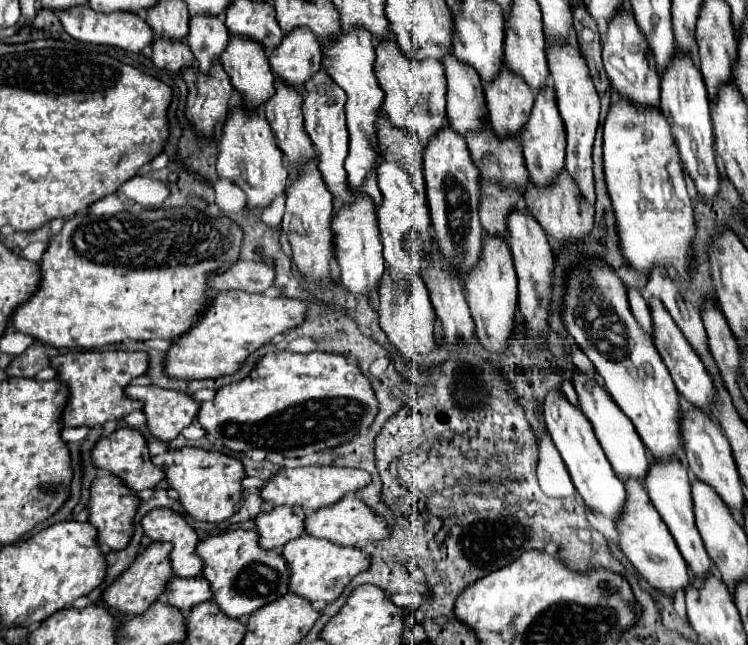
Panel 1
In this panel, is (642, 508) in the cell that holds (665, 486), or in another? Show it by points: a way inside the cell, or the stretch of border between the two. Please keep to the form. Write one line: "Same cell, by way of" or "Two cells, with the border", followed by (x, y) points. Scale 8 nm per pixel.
Two cells, with the border (644, 483), (653, 506), (659, 512), (667, 528), (669, 528), (669, 532), (675, 539), (677, 548), (685, 559), (690, 572)

